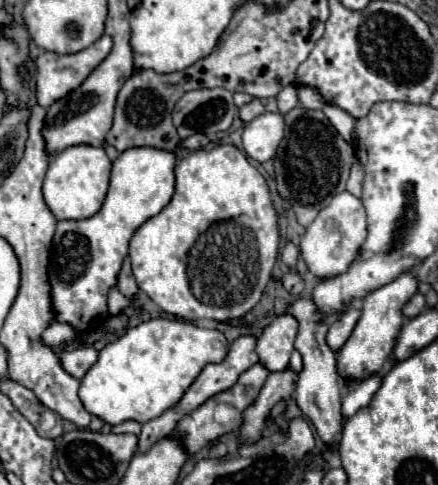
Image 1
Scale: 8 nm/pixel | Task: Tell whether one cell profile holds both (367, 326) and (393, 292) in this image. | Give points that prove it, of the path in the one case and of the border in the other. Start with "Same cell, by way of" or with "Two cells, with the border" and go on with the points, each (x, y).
Same cell, by way of (384, 294)

